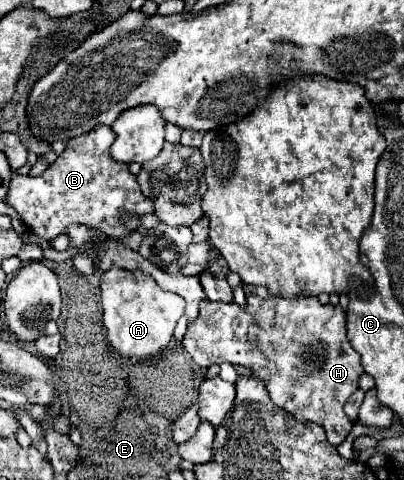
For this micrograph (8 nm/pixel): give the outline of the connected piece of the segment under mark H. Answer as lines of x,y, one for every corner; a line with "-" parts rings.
243,285
247,305
239,307
235,303
213,303
205,301
201,305
201,313
195,321
189,321
183,347
193,357
193,361
201,367
209,367
215,363
239,363
253,369
255,377
267,383
269,395
273,403
285,411
289,411
297,419
313,421
325,427
327,439
333,445
339,445
349,435
353,423
343,413
345,401
359,389
359,377
363,375
361,355
355,353
347,339
347,327
345,327
345,313
337,305
333,307
323,305
317,297
273,297
265,287
255,285

